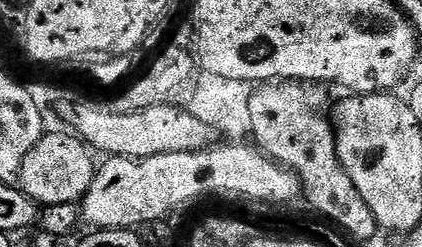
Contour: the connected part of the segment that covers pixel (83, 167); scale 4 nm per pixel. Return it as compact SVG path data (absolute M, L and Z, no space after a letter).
M45 133L39 140L39 144L35 144L31 152L27 152L27 160L23 160L19 188L29 199L42 207L68 202L80 203L91 188L93 178L99 169L98 163L96 161L93 163L94 151L76 134L64 133Z

